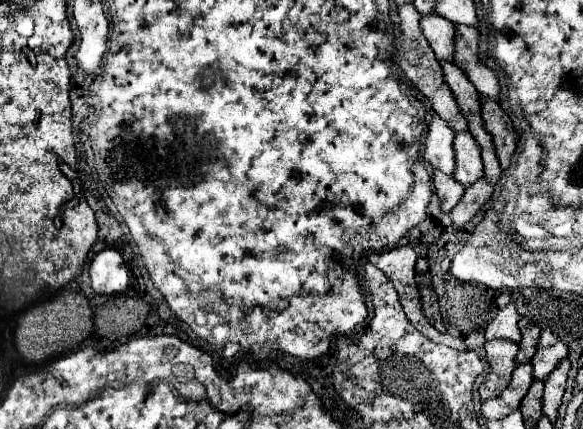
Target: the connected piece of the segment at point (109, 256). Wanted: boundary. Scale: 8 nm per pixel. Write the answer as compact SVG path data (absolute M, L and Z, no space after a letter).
M104 249L90 263L92 289L98 295L116 295L128 287L128 269L122 255L114 249Z

